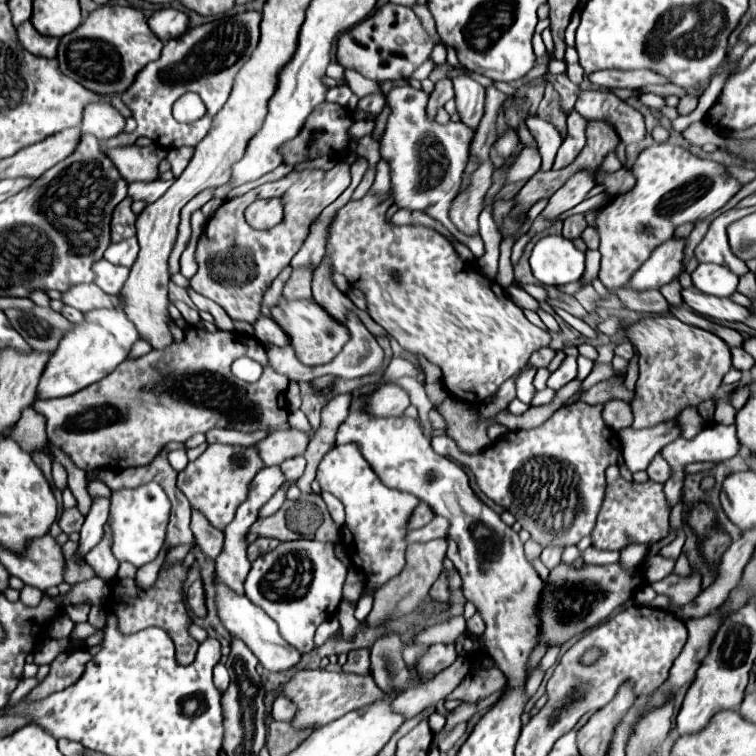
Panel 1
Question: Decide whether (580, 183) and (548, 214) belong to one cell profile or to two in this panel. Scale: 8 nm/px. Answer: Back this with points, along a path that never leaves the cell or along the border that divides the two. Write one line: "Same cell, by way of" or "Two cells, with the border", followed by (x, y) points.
Same cell, by way of (570, 202)

